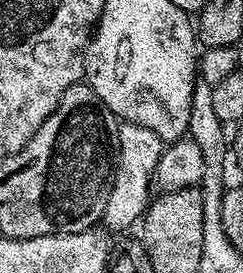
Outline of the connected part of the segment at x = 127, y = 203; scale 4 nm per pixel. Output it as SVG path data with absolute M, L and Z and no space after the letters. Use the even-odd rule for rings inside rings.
M121 122L117 127L117 161L115 163L115 173L113 176L113 187L111 188L111 196L107 196L107 208L105 209L104 225L109 225L113 230L121 230L117 232L125 232L129 225L140 223L144 219L145 211L149 209L151 201L151 193L149 189L154 189L155 175L157 173L157 165L161 159L163 143L159 136L155 136L155 132L151 132L151 128L139 128L139 124L131 124L130 122Z

